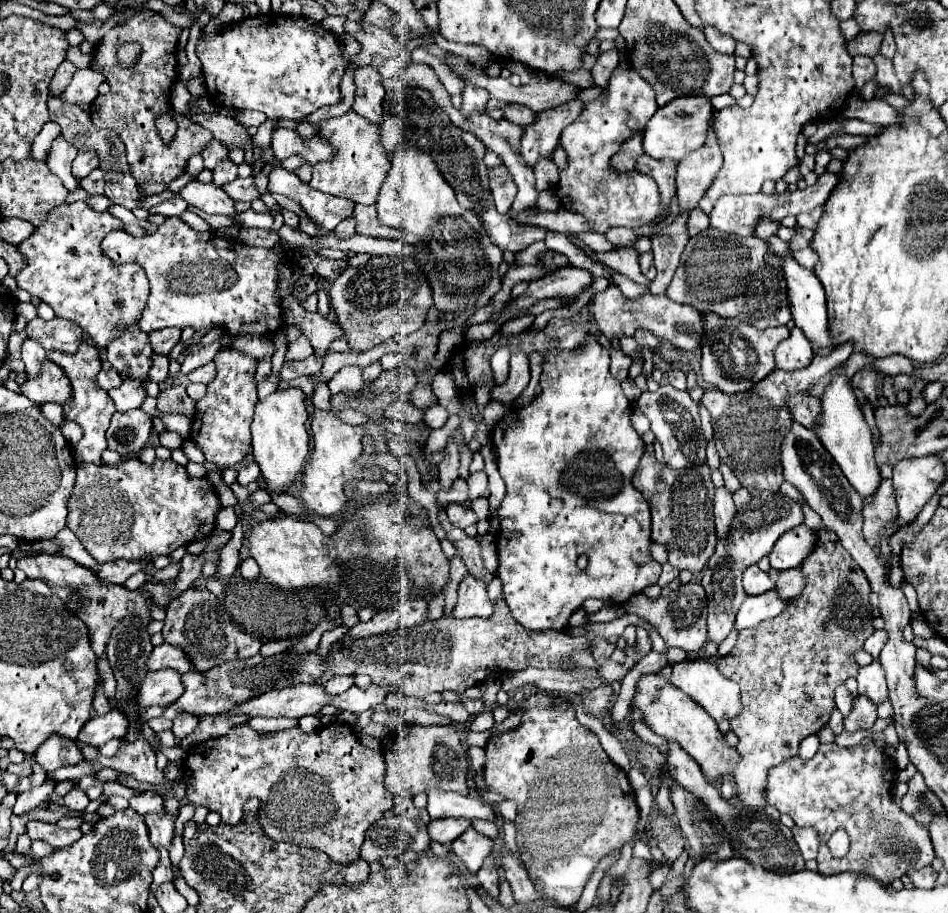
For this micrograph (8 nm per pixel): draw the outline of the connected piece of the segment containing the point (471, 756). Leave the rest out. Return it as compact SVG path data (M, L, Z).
M471 746L468 749L467 757L470 761L470 765L476 772L483 769L486 757L485 757L485 750L480 747Z

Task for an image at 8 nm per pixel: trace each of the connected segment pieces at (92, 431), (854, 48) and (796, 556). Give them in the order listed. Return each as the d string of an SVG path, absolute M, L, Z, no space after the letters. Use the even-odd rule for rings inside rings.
M83 341L79 345L79 351L75 355L59 355L57 351L49 351L49 359L55 361L59 367L63 367L63 371L67 373L67 377L71 379L71 387L73 387L73 399L69 403L65 403L63 411L67 419L77 421L83 427L83 439L73 447L73 455L75 461L85 461L85 463L95 463L95 465L103 465L101 453L107 449L107 437L105 431L109 427L109 419L115 413L115 405L111 403L111 397L95 383L97 373L101 371L101 355L99 349L87 341Z
M859 33L855 39L847 41L847 53L851 57L857 57L857 55L873 57L879 51L881 41L883 41L881 33Z
M807 525L793 527L791 531L783 533L781 539L777 539L775 547L769 553L771 567L777 571L799 567L801 561L811 553L815 547L815 533Z

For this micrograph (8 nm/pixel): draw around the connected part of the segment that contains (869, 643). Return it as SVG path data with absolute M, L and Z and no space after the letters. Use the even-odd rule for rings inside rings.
M875 631L867 641L865 641L865 651L873 657L879 659L879 651L881 647L887 643L887 633L885 631Z

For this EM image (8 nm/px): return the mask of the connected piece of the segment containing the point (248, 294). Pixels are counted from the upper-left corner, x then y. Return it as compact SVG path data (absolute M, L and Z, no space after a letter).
M169 217L147 237L111 231L101 249L117 264L139 263L145 269L151 283L151 295L139 321L139 329L145 333L165 327L205 331L221 325L231 335L271 335L285 325L277 287L277 267L283 257L273 249L247 247L215 233L197 233L179 217Z

